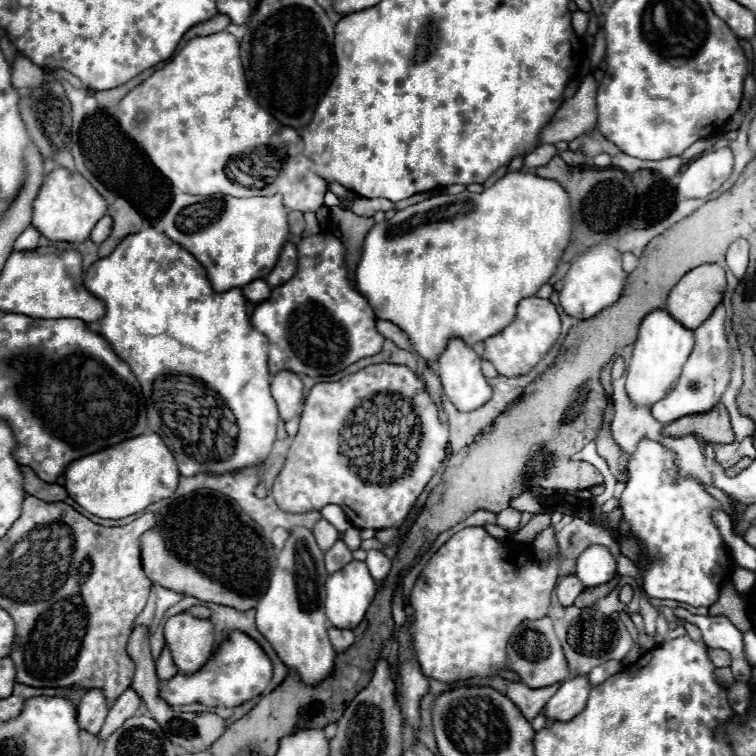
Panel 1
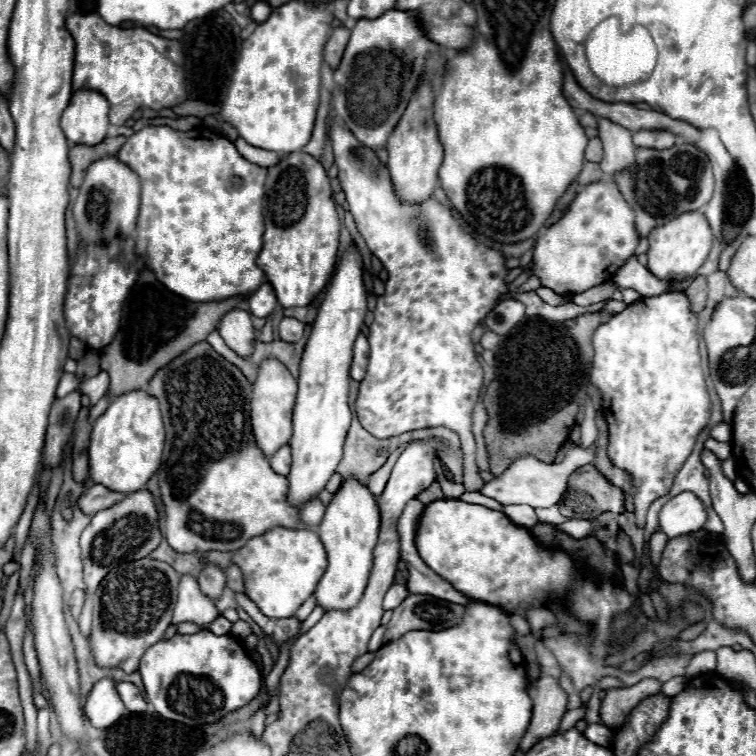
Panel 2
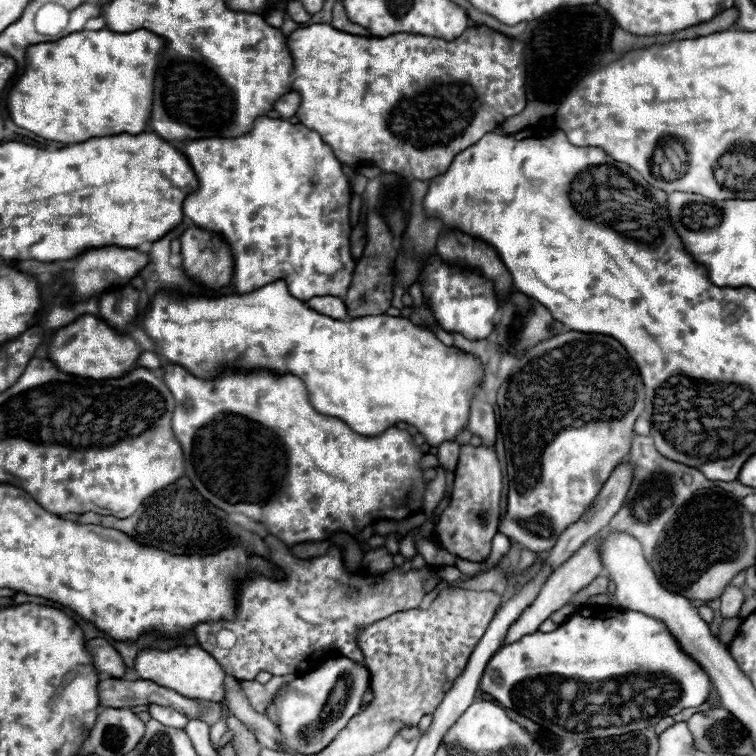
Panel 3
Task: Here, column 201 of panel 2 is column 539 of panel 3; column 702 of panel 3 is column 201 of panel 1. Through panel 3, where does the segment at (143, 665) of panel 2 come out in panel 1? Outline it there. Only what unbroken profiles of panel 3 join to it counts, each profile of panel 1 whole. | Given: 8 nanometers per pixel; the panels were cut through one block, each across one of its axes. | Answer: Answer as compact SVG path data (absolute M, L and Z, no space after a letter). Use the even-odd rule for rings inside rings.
M234 630L228 638L218 646L212 654L208 664L192 674L176 674L174 678L160 682L160 698L166 700L170 706L184 706L184 704L204 704L214 708L236 708L242 702L258 696L264 692L268 682L272 680L272 662L264 654L264 650L246 634Z

